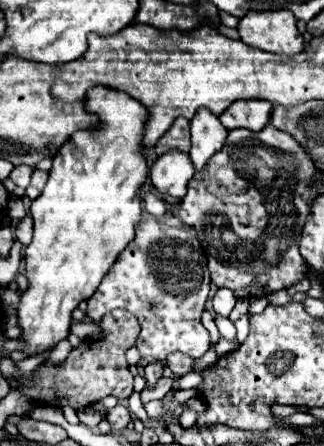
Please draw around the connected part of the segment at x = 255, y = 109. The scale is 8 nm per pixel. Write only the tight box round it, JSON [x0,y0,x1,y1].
[220,100,272,132]

